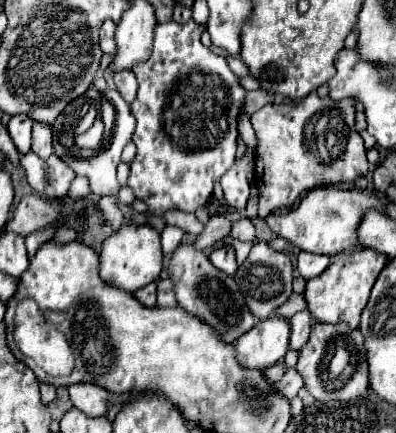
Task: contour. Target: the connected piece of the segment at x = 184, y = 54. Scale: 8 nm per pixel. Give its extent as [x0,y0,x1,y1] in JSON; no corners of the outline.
[128,20,246,216]

